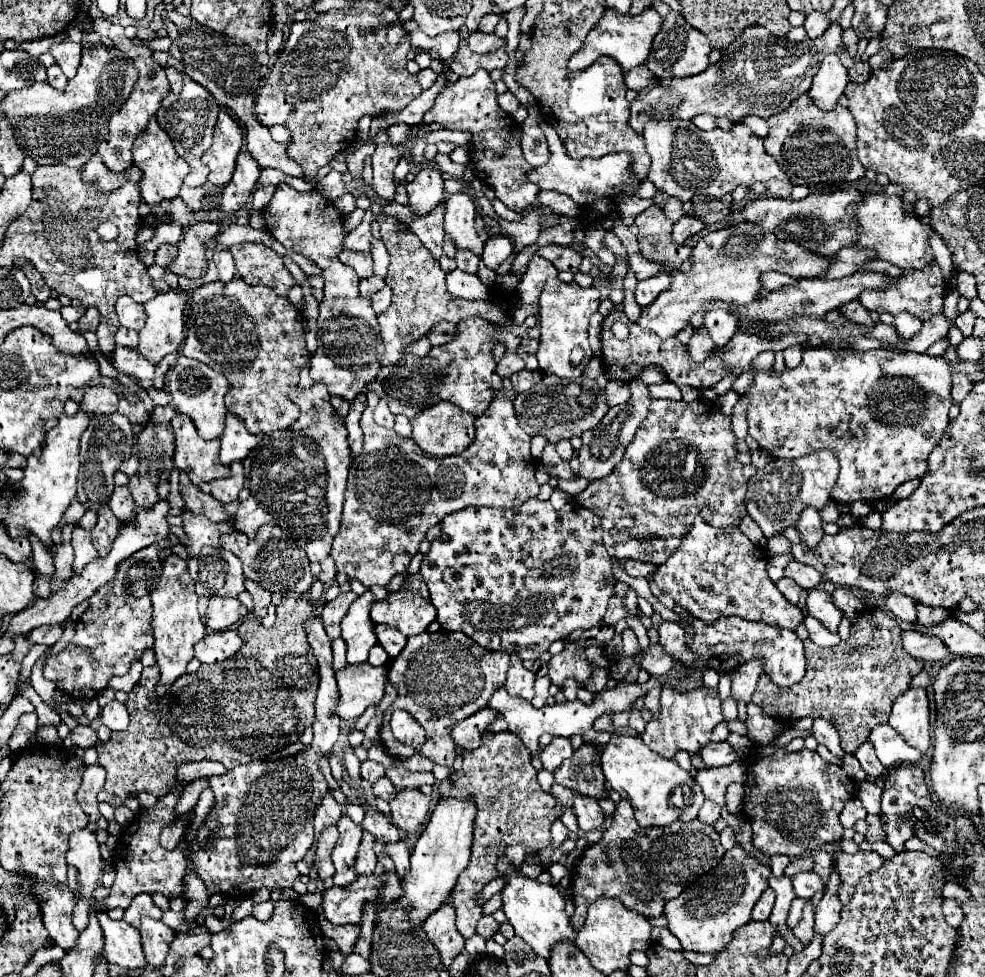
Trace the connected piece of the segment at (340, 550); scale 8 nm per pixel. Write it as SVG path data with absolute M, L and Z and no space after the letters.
M502 389L498 395L492 397L490 401L490 407L480 415L476 417L474 421L474 426L476 428L476 437L474 443L460 455L452 455L452 457L432 457L432 455L426 455L412 439L406 439L406 437L400 437L396 431L392 429L384 429L380 427L374 417L372 417L372 409L366 409L364 415L362 415L362 431L364 431L364 451L362 451L362 457L356 459L356 467L352 467L354 471L350 471L348 475L348 489L346 489L346 501L344 501L344 515L342 515L342 525L340 525L340 533L334 537L334 547L330 551L330 557L336 561L336 571L338 573L345 573L350 579L356 579L362 581L366 587L370 585L380 585L380 587L386 587L390 583L390 579L394 575L400 575L400 573L406 573L408 571L408 565L410 565L410 559L418 553L418 545L420 541L424 539L426 531L434 525L438 525L448 513L456 513L460 509L466 509L466 507L504 507L504 509L516 509L520 507L526 499L530 497L538 497L540 493L540 485L534 477L534 459L530 455L530 437L524 433L524 429L520 429L518 425L518 419L514 415L514 393L508 393L506 389Z

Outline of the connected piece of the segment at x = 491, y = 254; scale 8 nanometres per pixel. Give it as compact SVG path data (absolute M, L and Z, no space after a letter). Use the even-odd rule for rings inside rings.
M496 235L496 237L490 237L484 245L484 255L482 255L482 261L488 269L498 269L504 259L508 259L510 255L514 253L514 245L508 237L502 237L502 235Z

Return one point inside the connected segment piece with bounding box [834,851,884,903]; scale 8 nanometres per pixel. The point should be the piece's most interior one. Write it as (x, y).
(854, 866)

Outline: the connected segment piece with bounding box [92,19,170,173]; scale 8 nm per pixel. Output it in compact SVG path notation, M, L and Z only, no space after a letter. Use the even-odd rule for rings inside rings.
M94 19L94 21L92 21L92 27L94 27L94 31L96 31L98 35L108 37L118 49L122 47L122 51L124 51L128 57L132 57L136 69L140 71L140 77L138 77L138 81L136 81L136 85L134 85L134 89L132 89L128 101L124 103L124 107L122 107L116 115L110 117L110 121L108 121L108 135L106 135L106 137L100 141L100 145L98 145L98 153L102 155L106 167L108 167L110 171L114 171L114 173L122 173L122 171L126 171L128 167L132 167L132 141L140 135L140 131L146 129L148 119L160 109L162 99L170 93L170 83L168 83L168 77L166 77L164 67L158 65L158 63L152 59L152 53L154 53L154 51L152 51L148 45L134 45L130 39L126 39L126 37L122 37L122 35L118 33L118 29L122 29L122 27L112 25L112 23L106 21L106 19Z

